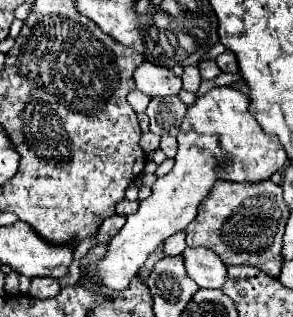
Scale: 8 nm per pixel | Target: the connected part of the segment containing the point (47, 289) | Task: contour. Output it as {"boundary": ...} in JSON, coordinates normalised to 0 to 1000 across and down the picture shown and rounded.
{"boundary":[[[116,877],[116,883],[102,883],[96,927],[109,940],[157,946],[171,934],[191,934],[198,921],[205,921],[205,896],[198,896],[191,877]]]}

